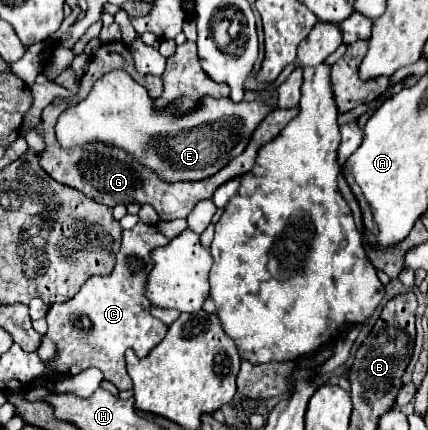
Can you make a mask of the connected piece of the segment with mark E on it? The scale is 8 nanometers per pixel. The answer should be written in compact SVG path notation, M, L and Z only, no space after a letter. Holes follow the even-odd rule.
M119 69L102 76L83 101L67 108L59 116L55 132L65 150L87 144L107 144L127 152L165 182L205 180L215 176L247 148L257 126L273 110L275 108L263 100L233 102L231 98L217 100L207 96L201 98L193 110L185 110L183 114L173 104L161 110L155 108L155 100L149 96L145 86ZM157 136L161 136L161 158L153 148L153 140Z

